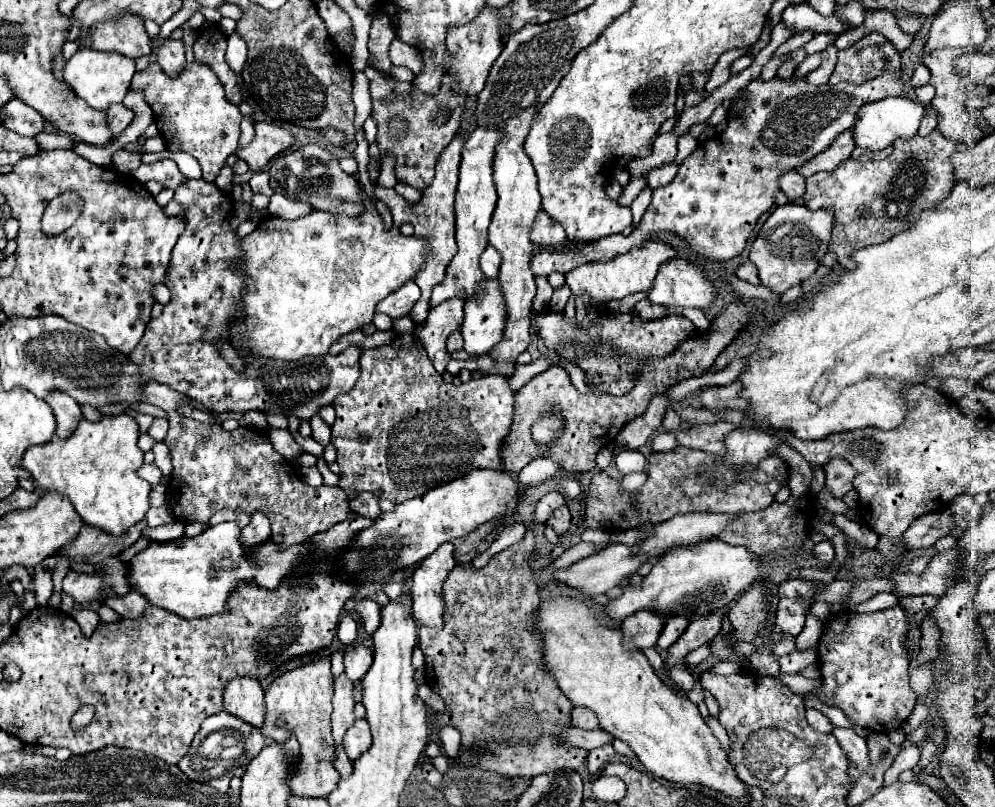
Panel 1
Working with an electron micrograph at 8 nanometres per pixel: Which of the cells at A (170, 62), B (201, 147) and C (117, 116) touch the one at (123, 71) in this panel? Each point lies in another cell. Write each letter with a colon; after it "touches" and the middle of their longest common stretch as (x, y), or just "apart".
A: apart
B: touches (132, 80)
C: touches (113, 104)

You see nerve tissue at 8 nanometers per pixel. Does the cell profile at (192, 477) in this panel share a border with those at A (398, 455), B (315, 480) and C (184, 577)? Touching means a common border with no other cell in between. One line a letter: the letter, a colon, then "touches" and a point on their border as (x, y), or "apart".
A: touches (344, 493)
B: touches (305, 481)
C: touches (287, 547)

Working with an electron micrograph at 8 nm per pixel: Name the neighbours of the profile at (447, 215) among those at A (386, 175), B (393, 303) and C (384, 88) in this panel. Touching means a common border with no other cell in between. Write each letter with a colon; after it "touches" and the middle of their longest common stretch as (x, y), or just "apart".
A: touches (384, 186)
B: touches (418, 298)
C: touches (437, 161)

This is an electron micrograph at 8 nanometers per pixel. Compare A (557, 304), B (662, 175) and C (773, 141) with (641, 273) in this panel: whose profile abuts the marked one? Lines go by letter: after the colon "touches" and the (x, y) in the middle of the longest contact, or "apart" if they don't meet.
A: touches (569, 288)
B: apart
C: touches (609, 258)

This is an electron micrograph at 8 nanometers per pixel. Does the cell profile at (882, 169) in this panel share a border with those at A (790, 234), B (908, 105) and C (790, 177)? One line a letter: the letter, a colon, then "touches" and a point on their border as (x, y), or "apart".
A: touches (834, 219)
B: touches (904, 137)
C: touches (805, 188)

